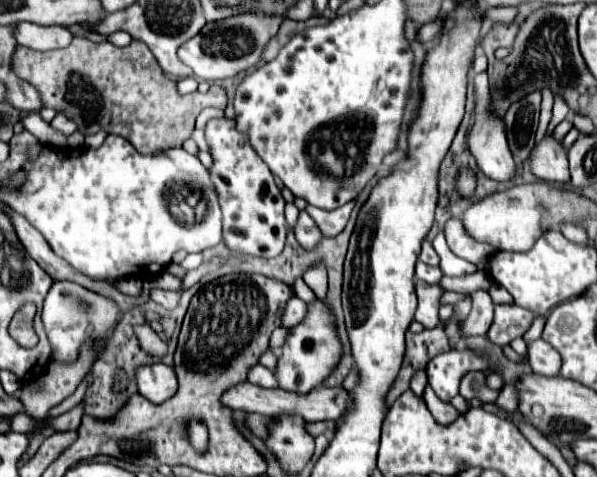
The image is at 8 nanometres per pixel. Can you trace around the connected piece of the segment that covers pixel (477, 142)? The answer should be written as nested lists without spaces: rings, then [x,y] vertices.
[[[478,73],[474,77],[474,93],[476,93],[476,109],[474,109],[474,125],[470,129],[468,135],[468,145],[472,155],[476,157],[478,169],[496,179],[496,181],[506,181],[514,175],[514,159],[510,155],[508,149],[508,141],[506,141],[506,131],[504,131],[504,121],[502,119],[494,119],[494,115],[490,115],[490,87],[488,87],[488,75],[486,73]]]

